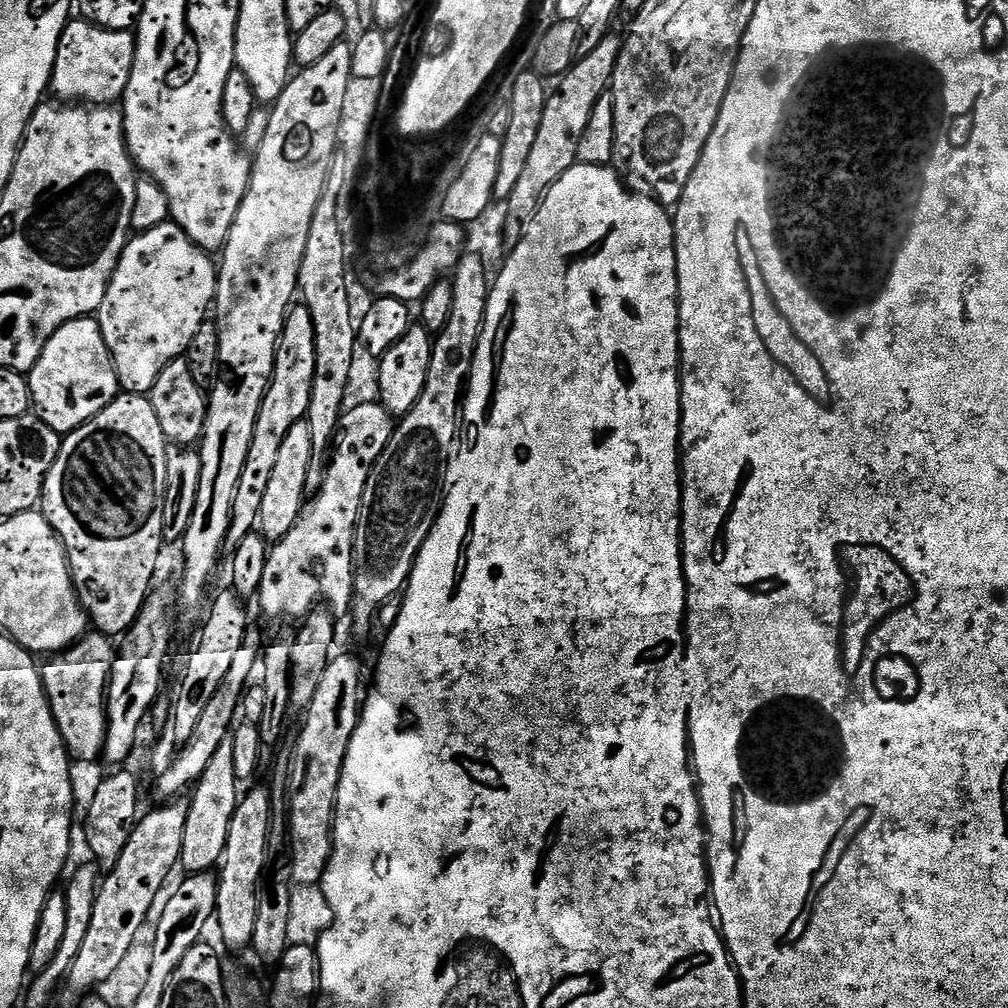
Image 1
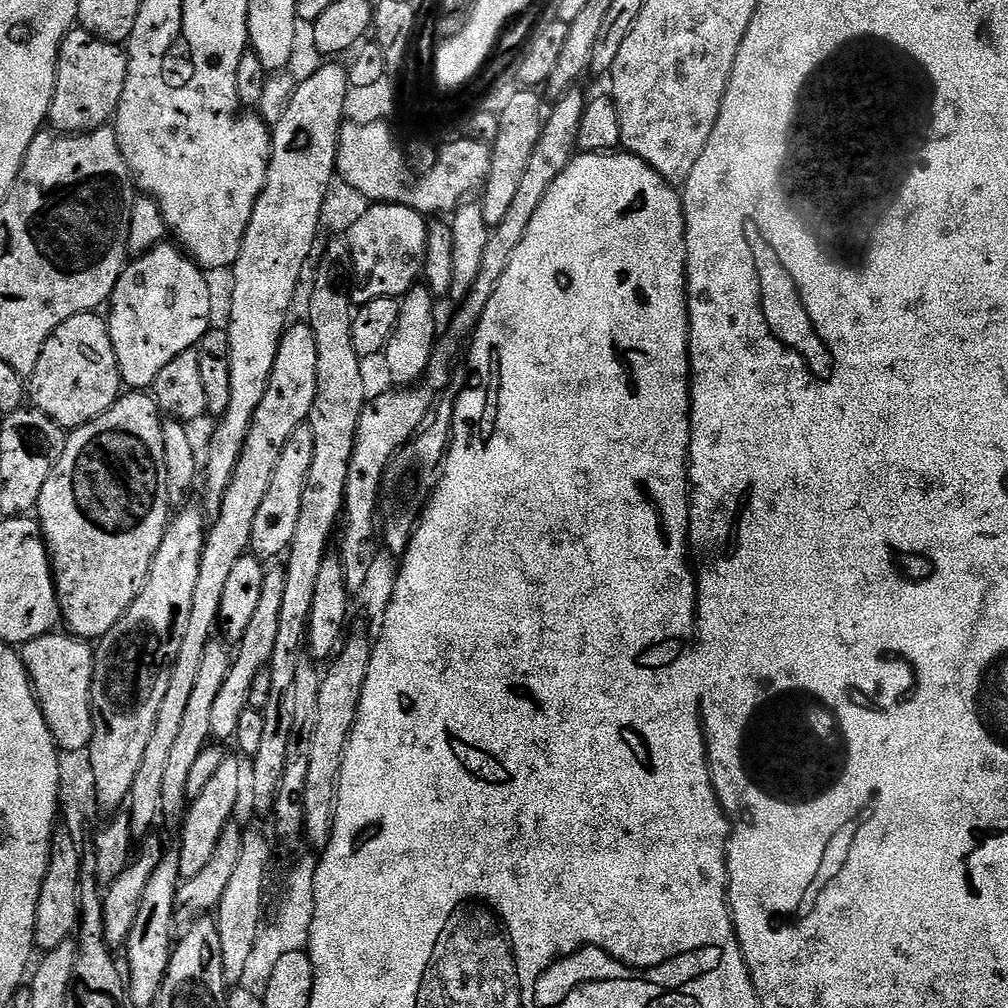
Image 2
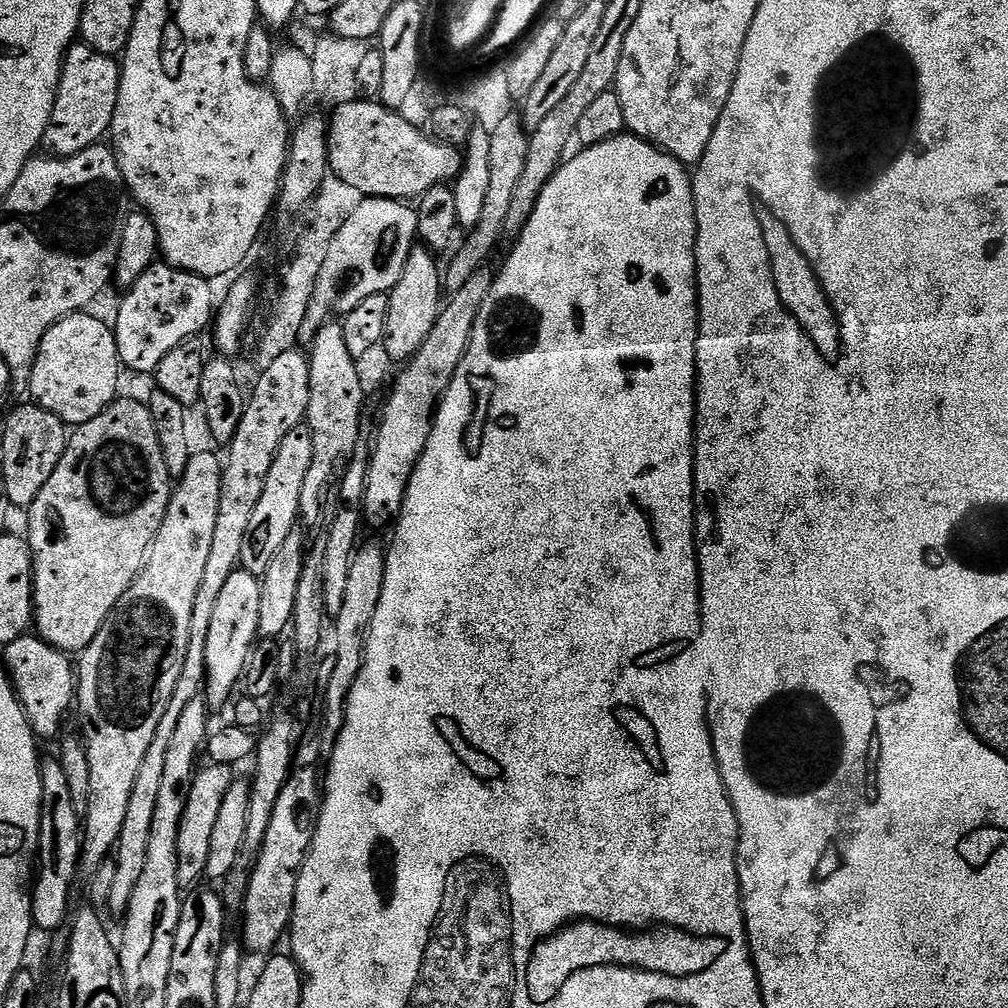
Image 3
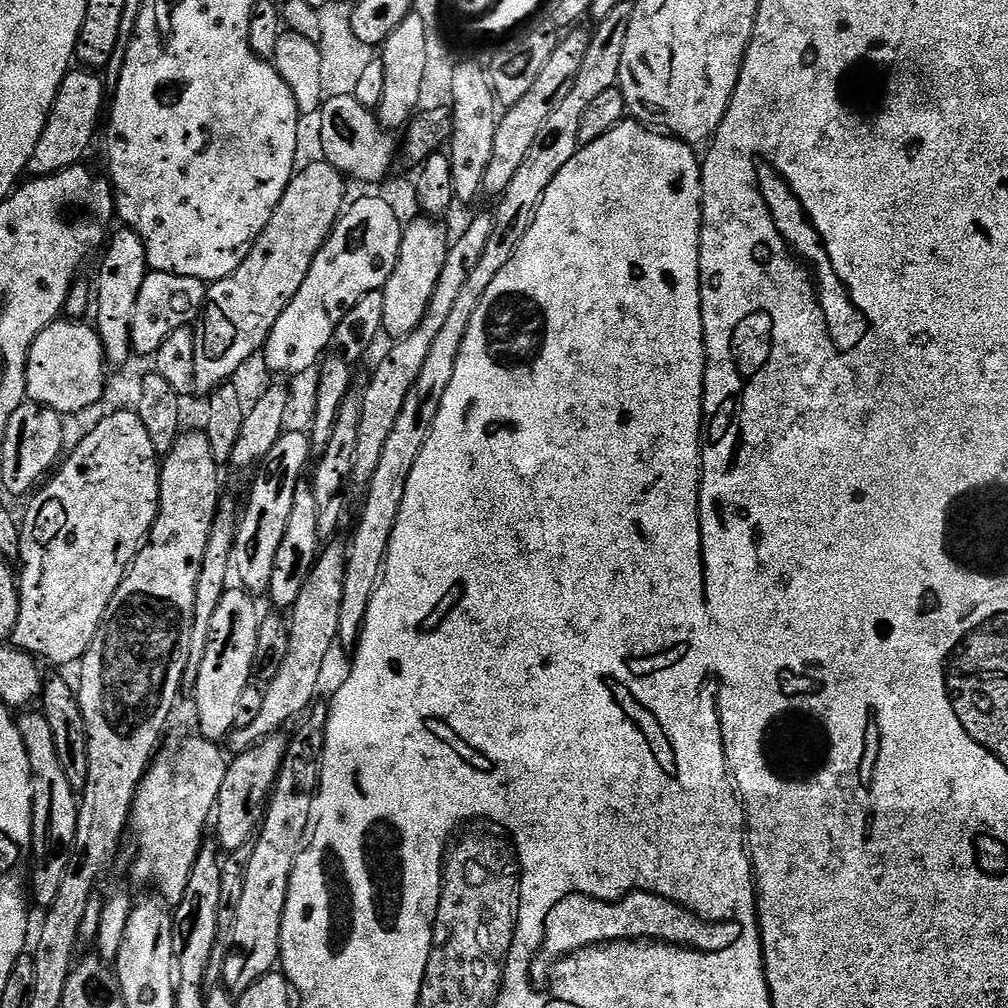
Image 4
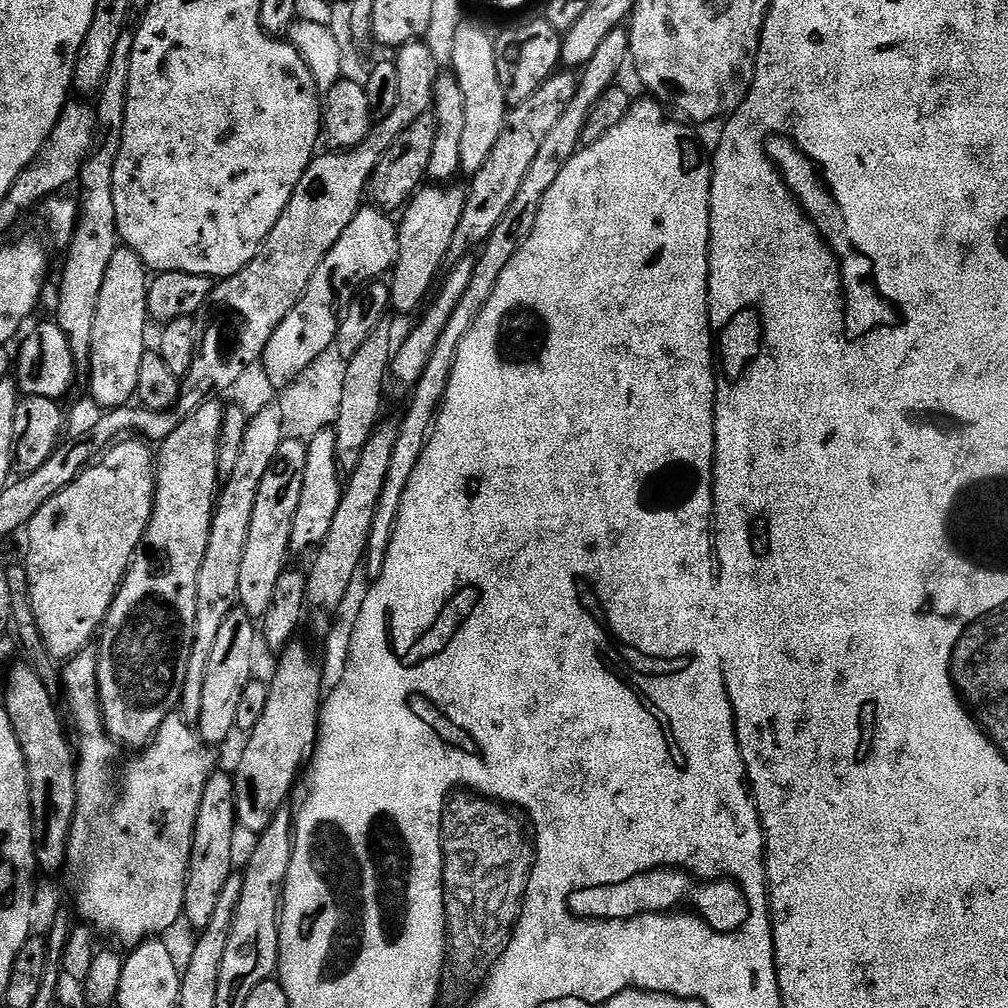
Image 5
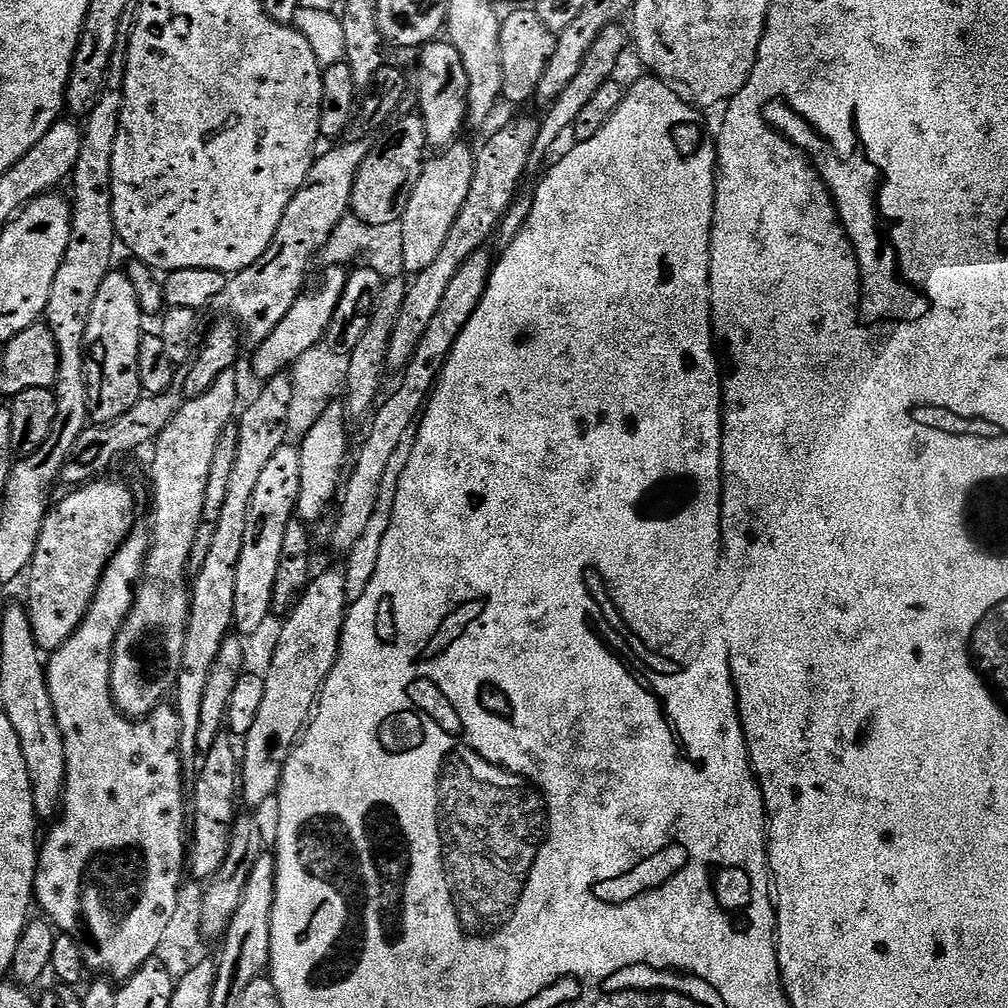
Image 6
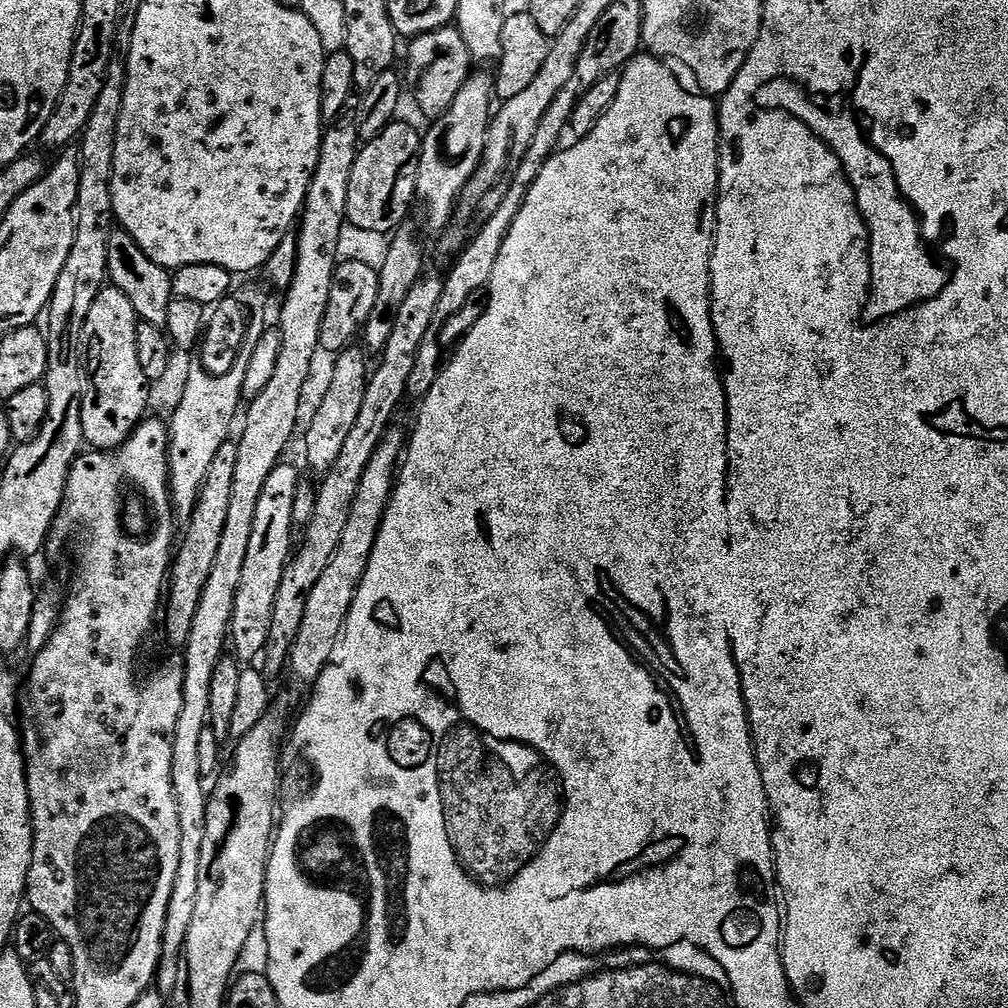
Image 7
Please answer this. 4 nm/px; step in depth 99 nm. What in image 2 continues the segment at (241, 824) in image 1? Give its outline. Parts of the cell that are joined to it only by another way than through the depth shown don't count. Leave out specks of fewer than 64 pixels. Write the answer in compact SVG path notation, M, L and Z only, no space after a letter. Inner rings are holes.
M245 831L238 866L230 877L226 892L214 912L218 938L222 938L222 970L229 986L239 985L245 963L253 951L254 942L264 919L264 879L268 876L268 863L272 860L272 848L260 832Z

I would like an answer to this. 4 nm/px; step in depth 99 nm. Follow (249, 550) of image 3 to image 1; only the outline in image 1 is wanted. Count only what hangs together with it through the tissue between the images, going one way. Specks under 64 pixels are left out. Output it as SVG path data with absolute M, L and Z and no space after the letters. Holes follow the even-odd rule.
M307 419L299 420L290 434L282 441L278 459L274 466L266 494L262 497L262 510L258 510L258 532L268 542L281 540L300 520L300 512L305 506L310 490L306 486L306 474L310 474L310 462L314 452L314 442L310 435Z

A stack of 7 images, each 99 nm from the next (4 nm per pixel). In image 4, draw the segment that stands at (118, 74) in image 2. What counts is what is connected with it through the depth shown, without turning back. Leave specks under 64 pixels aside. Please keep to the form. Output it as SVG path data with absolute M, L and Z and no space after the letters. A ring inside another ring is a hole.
M80 66L66 74L56 95L56 105L46 122L46 130L42 130L42 138L38 138L38 146L34 146L34 154L28 163L27 171L32 172L33 177L58 174L67 168L77 167L83 161L80 159L87 154L96 136L100 115L106 112L104 88L106 80L99 71Z

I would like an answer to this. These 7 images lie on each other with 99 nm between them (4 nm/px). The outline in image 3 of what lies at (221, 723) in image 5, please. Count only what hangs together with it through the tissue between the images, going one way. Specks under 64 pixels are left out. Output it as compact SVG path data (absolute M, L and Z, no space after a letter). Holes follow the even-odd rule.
M241 568L230 574L229 581L222 586L221 595L214 606L213 617L210 618L206 644L207 678L204 697L211 709L222 707L229 700L238 682L241 683L245 677L251 652L259 637L257 628L262 588L259 577L250 575Z

